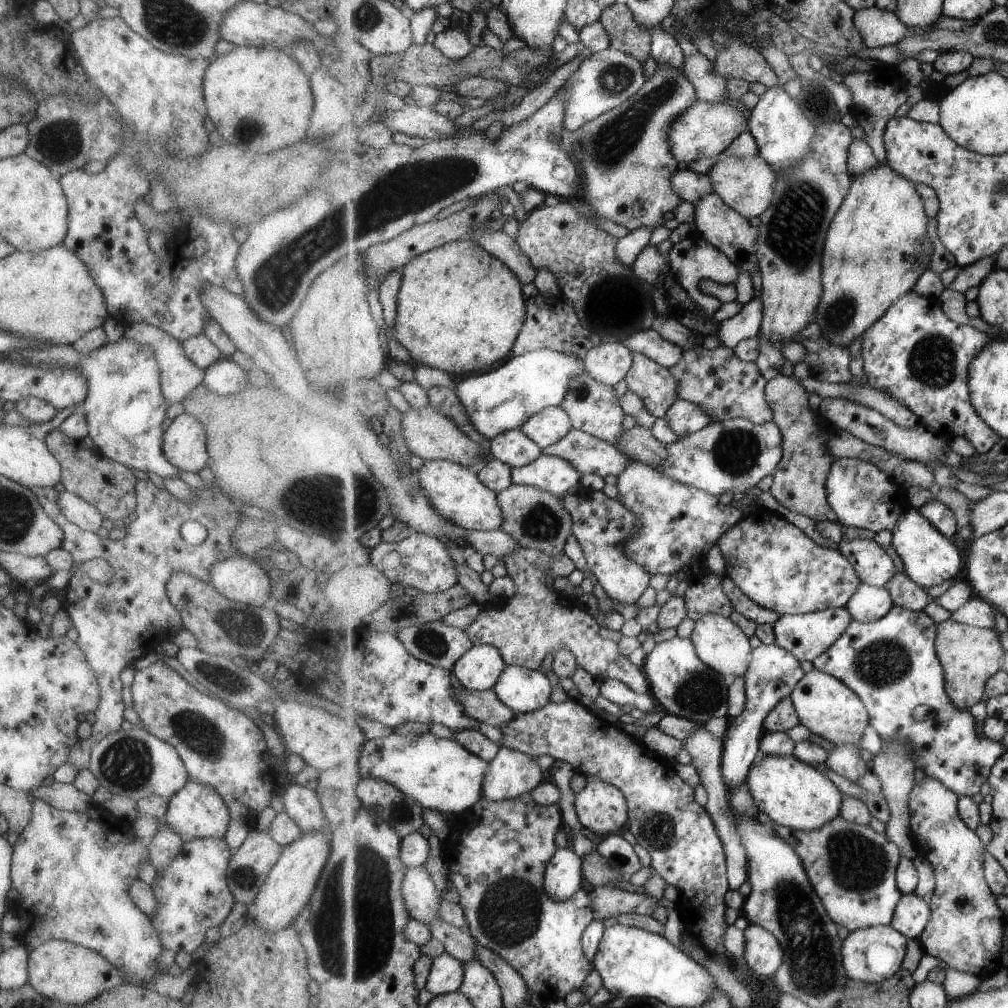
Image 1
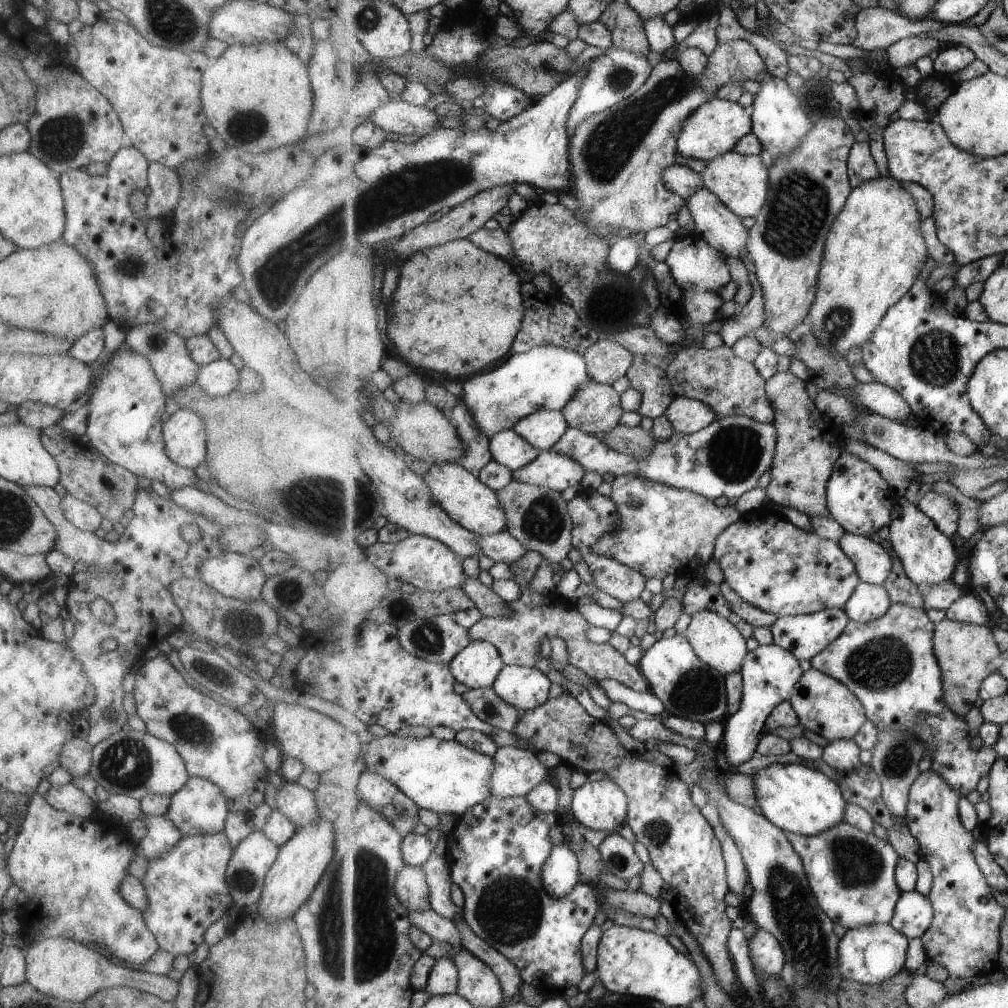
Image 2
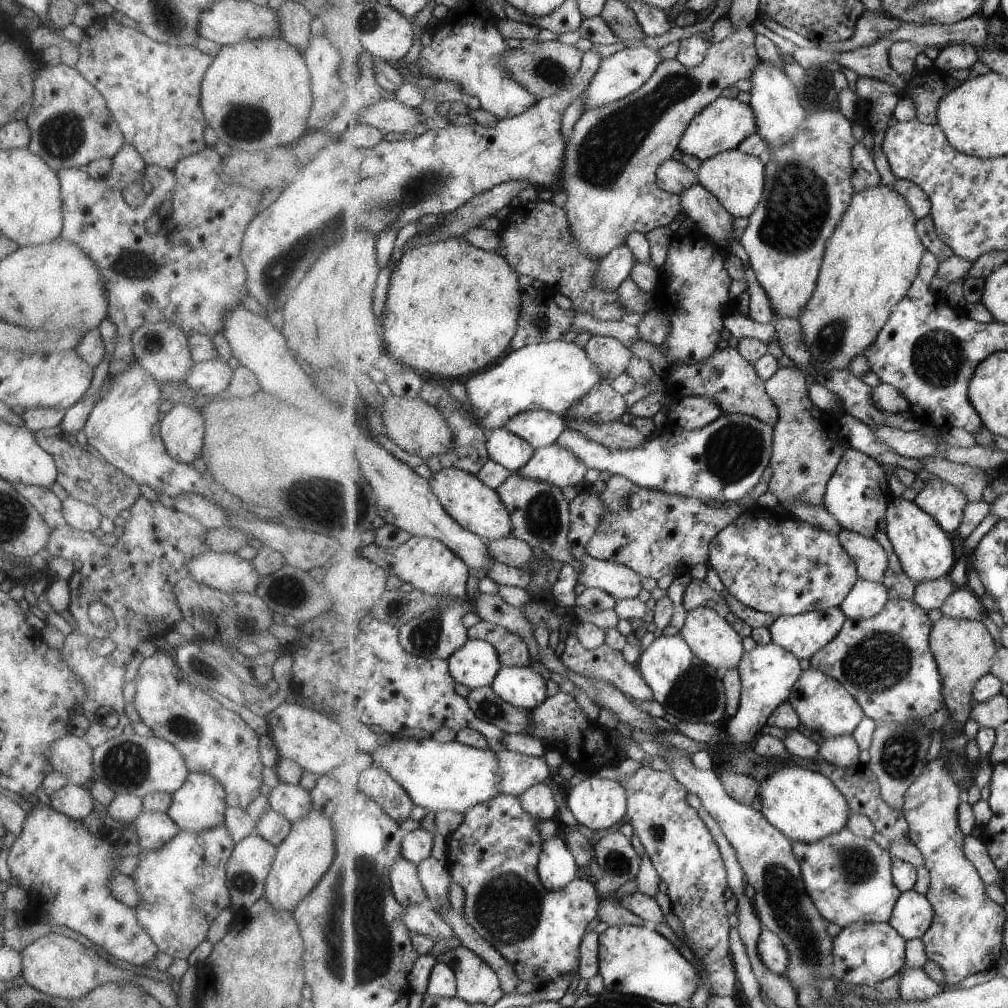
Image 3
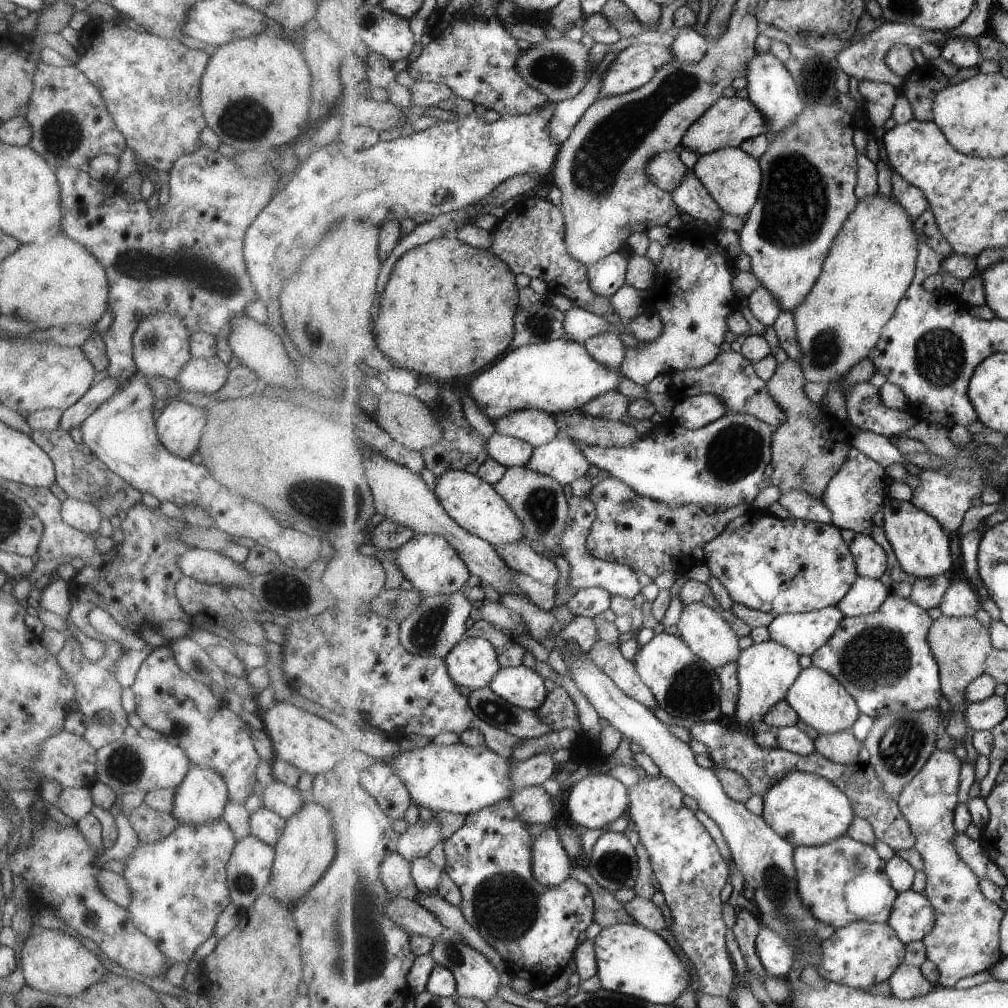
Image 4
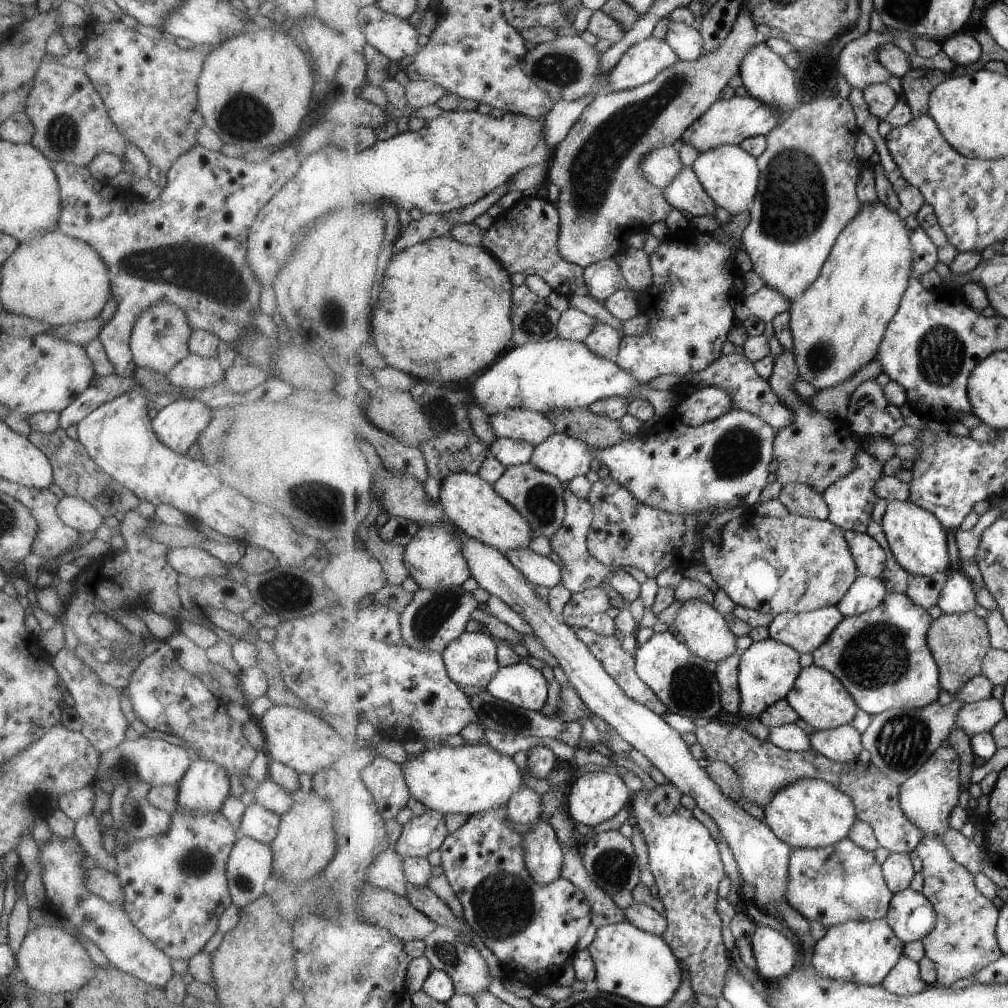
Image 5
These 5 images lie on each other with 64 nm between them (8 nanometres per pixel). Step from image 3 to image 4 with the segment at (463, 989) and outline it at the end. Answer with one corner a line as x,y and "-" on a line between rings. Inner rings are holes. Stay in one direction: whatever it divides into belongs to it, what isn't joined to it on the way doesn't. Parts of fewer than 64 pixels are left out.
446,930
445,934
434,938
435,946
430,954
439,966
447,966
456,975
456,996
479,999
483,1002
491,1002
493,998
499,997
501,982
497,967
484,954
469,946
467,941
455,942
453,936
457,936
457,932

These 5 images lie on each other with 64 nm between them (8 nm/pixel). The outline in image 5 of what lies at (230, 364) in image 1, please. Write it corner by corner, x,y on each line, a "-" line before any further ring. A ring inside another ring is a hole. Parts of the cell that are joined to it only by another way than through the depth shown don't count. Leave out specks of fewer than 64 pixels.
189,353
164,376
179,390
201,390
223,380
223,372
217,359

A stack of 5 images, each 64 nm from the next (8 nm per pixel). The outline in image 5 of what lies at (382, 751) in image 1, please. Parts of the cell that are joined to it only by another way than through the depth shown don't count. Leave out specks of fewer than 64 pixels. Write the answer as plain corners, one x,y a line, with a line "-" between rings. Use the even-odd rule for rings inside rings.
481,743
425,749
416,756
409,756
403,767
415,800
445,814
473,816
507,806
513,794
524,786
522,769
517,762
511,756
497,752
496,748

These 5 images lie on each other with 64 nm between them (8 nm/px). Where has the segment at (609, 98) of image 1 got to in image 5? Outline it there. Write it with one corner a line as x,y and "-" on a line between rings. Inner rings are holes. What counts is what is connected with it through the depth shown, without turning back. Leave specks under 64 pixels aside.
649,37
648,39
631,46
631,48
623,54
623,58
621,58
619,64
617,64
615,70
611,70
609,76
610,84
607,84
607,86
603,88
601,94
604,95
610,92
629,90
651,82
657,74
663,72
665,68
669,68
669,66
675,64
675,62
679,62
679,59
676,50
673,50
673,47
667,40

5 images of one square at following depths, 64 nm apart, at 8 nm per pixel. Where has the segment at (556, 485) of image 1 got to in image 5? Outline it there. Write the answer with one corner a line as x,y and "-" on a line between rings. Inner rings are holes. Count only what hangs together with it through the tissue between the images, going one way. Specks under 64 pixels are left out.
555,433
536,446
531,466
570,483
573,478
585,475
593,466
594,448
568,434

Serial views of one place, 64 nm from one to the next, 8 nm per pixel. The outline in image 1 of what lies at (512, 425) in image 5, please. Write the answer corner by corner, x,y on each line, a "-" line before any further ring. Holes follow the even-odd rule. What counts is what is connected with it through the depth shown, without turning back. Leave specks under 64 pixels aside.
553,406
534,414
520,429
546,449
565,438
573,430
573,424
568,411
563,410
562,406

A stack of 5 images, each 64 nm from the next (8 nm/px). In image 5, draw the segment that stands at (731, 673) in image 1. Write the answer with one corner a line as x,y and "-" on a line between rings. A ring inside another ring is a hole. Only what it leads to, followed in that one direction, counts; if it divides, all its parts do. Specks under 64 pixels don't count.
687,600
682,604
673,626
684,637
693,654
715,664
737,654
737,646
735,646
737,636
729,626
728,619
716,607
703,600

